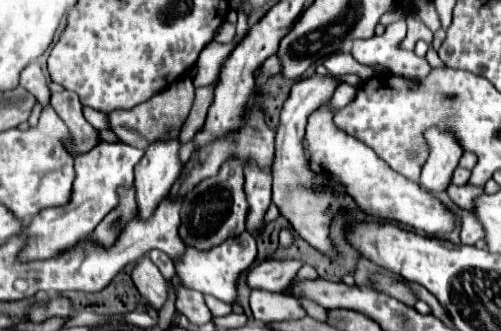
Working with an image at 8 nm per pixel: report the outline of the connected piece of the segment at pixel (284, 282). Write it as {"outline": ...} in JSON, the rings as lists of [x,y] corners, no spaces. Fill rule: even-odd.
{"outline":[[[264,261],[252,269],[248,269],[246,283],[250,289],[264,289],[272,293],[284,293],[296,271],[302,267],[300,261]]]}

